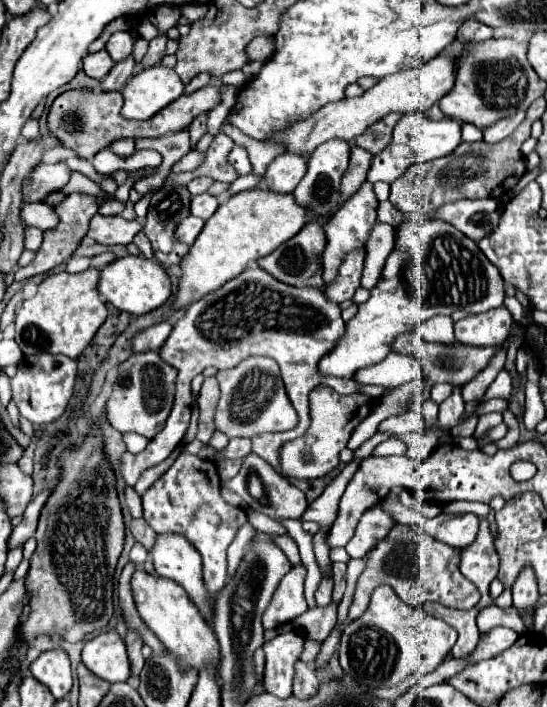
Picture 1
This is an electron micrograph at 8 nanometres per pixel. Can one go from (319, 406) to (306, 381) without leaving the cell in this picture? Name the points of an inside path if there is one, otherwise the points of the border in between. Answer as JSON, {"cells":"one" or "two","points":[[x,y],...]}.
{"cells":"two","points":[[278,469],[280,449],[288,441],[301,437],[311,425],[309,396],[316,387],[329,387],[340,395],[364,394],[376,401]]}

